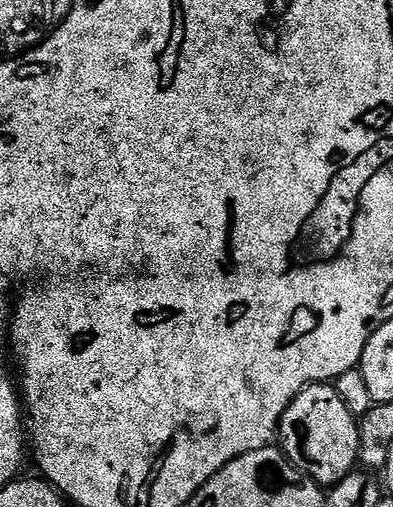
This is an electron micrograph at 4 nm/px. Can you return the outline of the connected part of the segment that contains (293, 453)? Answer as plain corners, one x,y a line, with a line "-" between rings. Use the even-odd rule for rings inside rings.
335,384
308,385
286,407
280,420
278,445
301,473
321,487
331,487
346,479
360,459
358,419
346,411

